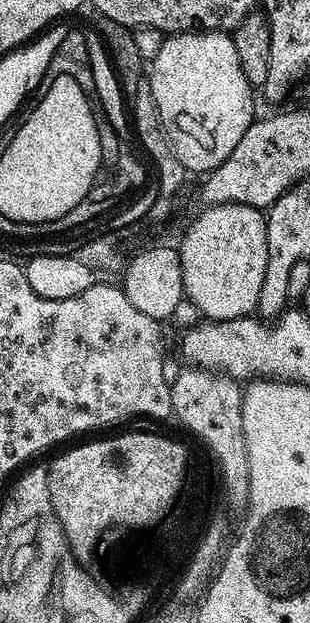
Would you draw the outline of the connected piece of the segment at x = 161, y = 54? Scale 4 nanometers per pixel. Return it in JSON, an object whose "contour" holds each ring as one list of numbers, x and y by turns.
{"contour":[[198,30,183,34,170,34,150,61,150,73,146,81,150,84,154,104,160,113,160,123,164,125,164,133,172,151,178,156,185,171,192,170,199,176,218,168,238,148,238,140,246,136,246,128,254,120,252,114,252,94,254,87,246,80,242,72,242,64,238,64,238,48,234,48,231,33,218,30]]}

